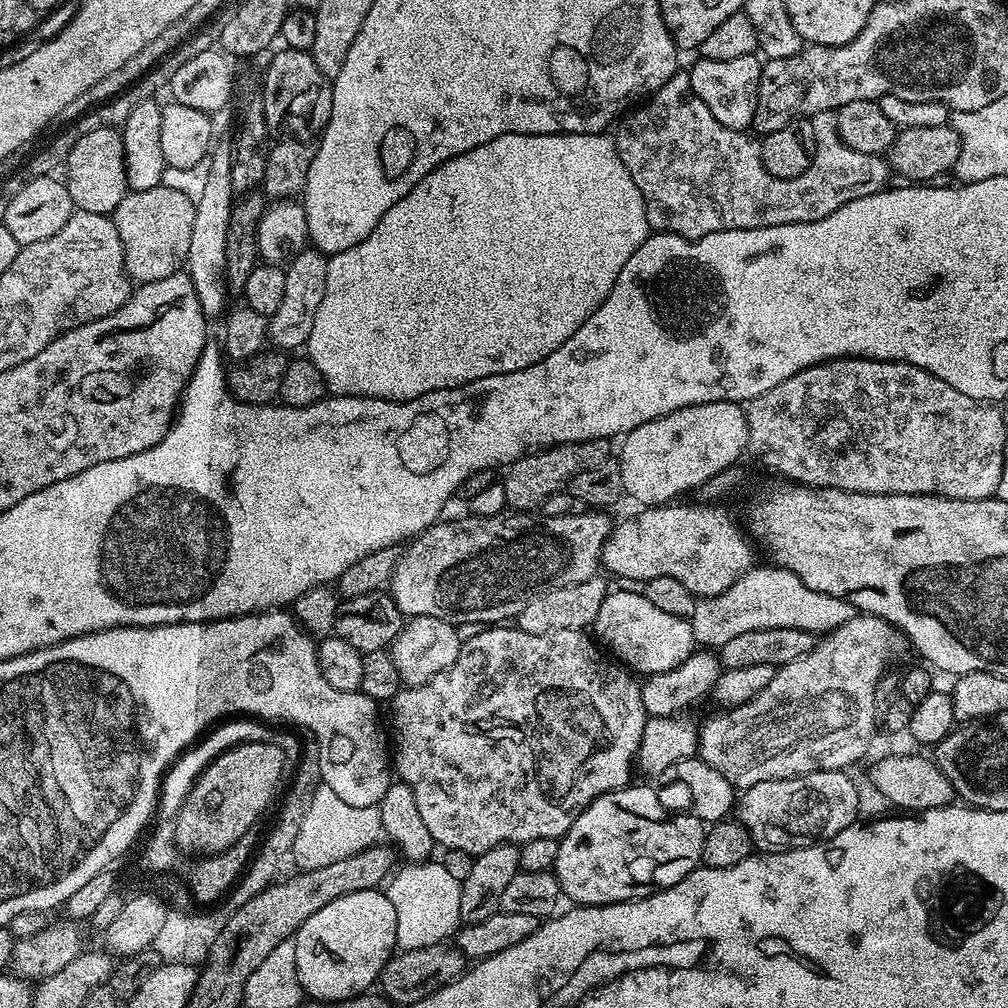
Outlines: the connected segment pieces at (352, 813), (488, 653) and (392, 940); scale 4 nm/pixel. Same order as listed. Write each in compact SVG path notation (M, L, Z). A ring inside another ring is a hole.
M324 784L324 792L314 796L314 802L310 802L302 818L298 838L294 838L291 859L296 860L296 868L300 870L330 866L330 862L342 862L342 858L350 858L363 848L372 847L381 836L379 807L362 809L346 806L346 802L342 802L342 798Z
M487 626L482 634L461 643L454 666L442 670L442 674L434 674L430 682L420 684L416 688L401 687L391 698L392 724L396 727L394 772L395 775L396 772L400 775L397 777L403 783L410 786L410 790L414 790L414 798L418 801L418 814L422 814L426 830L430 830L433 841L439 847L441 844L441 849L462 850L475 858L486 854L486 850L494 850L494 846L519 846L530 842L530 838L559 838L570 830L574 818L578 818L578 814L587 804L594 802L602 794L625 787L631 781L628 779L631 778L632 772L634 776L633 745L638 746L642 742L642 732L649 717L640 693L642 684L627 667L605 655L598 647L597 641L591 635L588 637L588 634L584 630L526 634L526 630L518 626ZM620 740L632 740L633 745L623 744Z
M375 888L358 890L330 902L330 906L322 906L318 914L310 914L310 918L302 922L294 937L296 977L305 997L314 1000L348 1000L351 996L367 993L371 989L368 987L371 984L373 987L379 981L381 972L396 951L396 919L387 891Z

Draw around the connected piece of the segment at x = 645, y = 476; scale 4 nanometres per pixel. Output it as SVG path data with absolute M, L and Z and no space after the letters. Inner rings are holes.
M719 400L718 402L710 402L709 404L699 404L698 406L686 406L674 410L674 414L666 414L662 418L654 418L654 422L646 422L642 426L638 426L634 431L623 437L621 448L618 448L618 459L620 469L622 470L622 486L624 487L624 496L634 499L640 503L640 506L663 506L669 502L675 501L683 492L692 492L703 489L704 483L707 480L713 480L720 472L729 471L733 467L732 463L739 458L740 455L745 455L748 447L748 431L746 430L746 418L744 417L744 408L734 400Z

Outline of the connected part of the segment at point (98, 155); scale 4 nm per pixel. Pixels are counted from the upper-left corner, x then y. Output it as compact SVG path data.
M115 127L93 130L78 138L77 144L69 152L67 168L66 183L70 198L81 212L103 216L115 213L118 202L122 202L122 198L130 191L126 182L122 135Z

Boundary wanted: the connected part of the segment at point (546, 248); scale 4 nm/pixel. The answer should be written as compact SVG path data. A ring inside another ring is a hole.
M559 132L549 136L502 134L482 146L474 146L474 150L470 150L466 154L452 156L445 164L438 166L430 174L426 174L426 178L422 178L422 182L418 182L418 186L414 186L414 190L410 190L410 194L406 194L398 202L394 202L394 206L390 206L390 210L386 210L386 214L382 214L378 226L374 226L374 230L370 230L370 234L366 238L362 238L362 242L358 242L358 246L350 246L350 250L334 252L328 256L326 294L322 294L322 306L318 306L318 314L314 314L314 327L310 329L310 338L306 345L307 359L312 360L314 366L318 366L329 393L337 396L373 396L379 400L398 400L401 402L413 400L438 390L457 388L463 384L474 382L478 378L490 378L498 374L510 374L514 370L529 368L542 362L550 354L554 354L554 350L558 350L558 346L562 346L562 342L566 342L566 338L570 338L570 334L574 334L578 330L578 326L582 326L582 322L586 322L586 318L590 318L590 314L594 314L594 310L598 310L598 306L602 306L602 302L606 302L614 282L618 282L618 274L622 274L622 266L626 266L630 254L634 254L634 250L638 250L638 246L642 246L642 242L646 242L648 235L650 235L650 229L646 218L646 202L642 198L638 186L634 186L634 178L630 178L630 170L626 170L626 162L622 162L616 149L615 139L611 135L599 132L587 132L586 134Z

